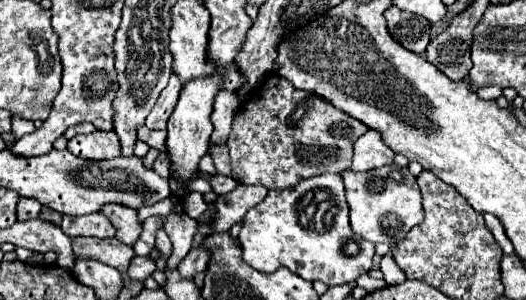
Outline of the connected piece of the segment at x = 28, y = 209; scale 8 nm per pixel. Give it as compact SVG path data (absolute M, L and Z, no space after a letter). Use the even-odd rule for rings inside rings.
M21 198L17 206L17 220L35 220L39 216L41 202L35 198Z

